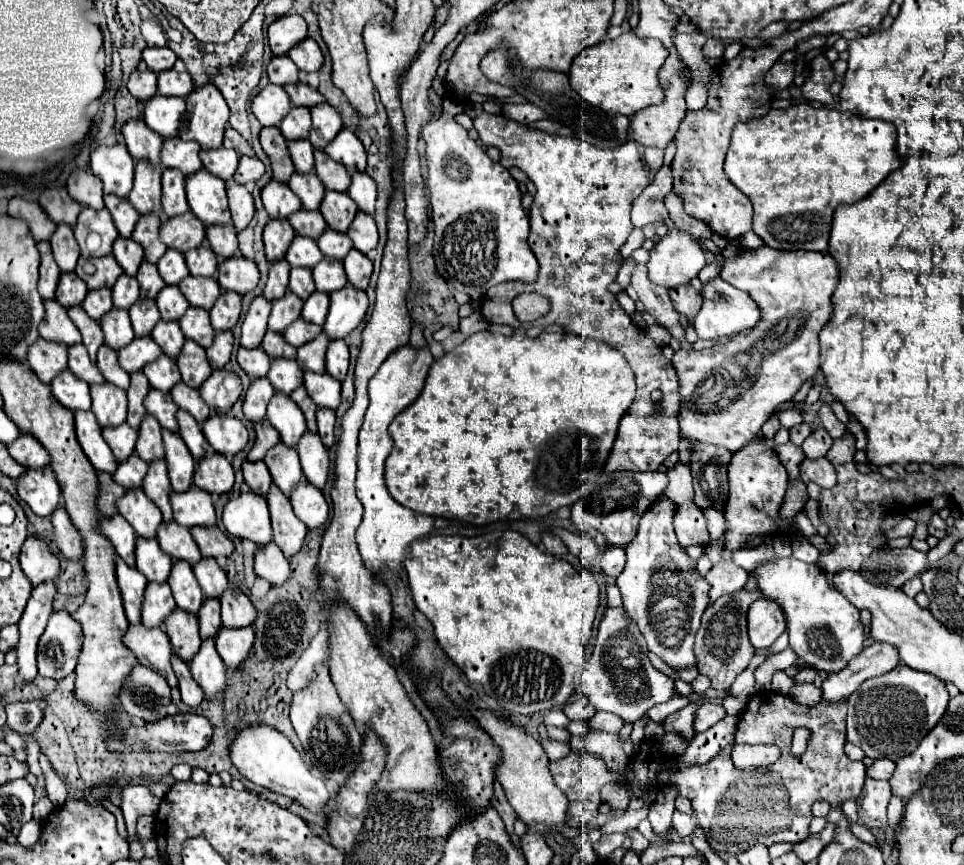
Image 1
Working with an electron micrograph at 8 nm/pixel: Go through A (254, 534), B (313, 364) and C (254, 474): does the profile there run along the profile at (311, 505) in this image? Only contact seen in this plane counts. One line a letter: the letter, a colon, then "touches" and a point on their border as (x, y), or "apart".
A: apart
B: apart
C: apart

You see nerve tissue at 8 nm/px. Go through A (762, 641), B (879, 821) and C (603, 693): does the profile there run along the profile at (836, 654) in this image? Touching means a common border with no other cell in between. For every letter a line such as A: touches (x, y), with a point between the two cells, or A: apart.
A: touches (778, 607)
B: apart
C: apart

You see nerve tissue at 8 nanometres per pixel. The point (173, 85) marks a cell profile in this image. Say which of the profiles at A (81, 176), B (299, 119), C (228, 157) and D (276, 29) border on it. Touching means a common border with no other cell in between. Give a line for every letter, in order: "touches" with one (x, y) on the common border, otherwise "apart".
A: apart
B: apart
C: apart
D: apart

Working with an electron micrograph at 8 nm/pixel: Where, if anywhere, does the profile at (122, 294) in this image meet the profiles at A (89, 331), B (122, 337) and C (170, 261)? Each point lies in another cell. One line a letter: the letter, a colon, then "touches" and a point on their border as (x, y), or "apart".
A: apart
B: touches (121, 308)
C: apart

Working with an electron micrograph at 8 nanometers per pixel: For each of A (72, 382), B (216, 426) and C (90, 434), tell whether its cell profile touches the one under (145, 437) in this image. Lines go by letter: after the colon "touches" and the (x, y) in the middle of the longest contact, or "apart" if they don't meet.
A: apart
B: apart
C: apart

